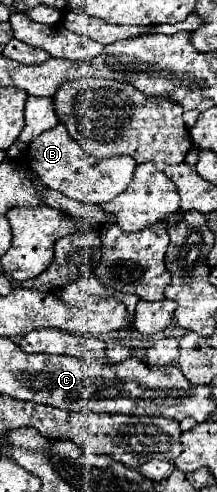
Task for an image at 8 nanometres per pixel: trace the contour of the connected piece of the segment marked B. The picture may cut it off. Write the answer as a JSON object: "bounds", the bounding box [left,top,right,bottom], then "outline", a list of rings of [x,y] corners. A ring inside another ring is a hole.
{"bounds":[29,124,137,204],"outline":[[[57,124],[55,128],[43,132],[29,144],[29,160],[31,168],[39,174],[47,188],[53,188],[67,198],[87,204],[101,204],[119,196],[119,192],[123,192],[131,182],[133,170],[137,166],[131,156],[117,156],[107,158],[107,162],[97,162],[93,156],[87,156],[87,152],[83,152],[83,148],[75,144],[75,140],[71,140],[63,124]]]}

